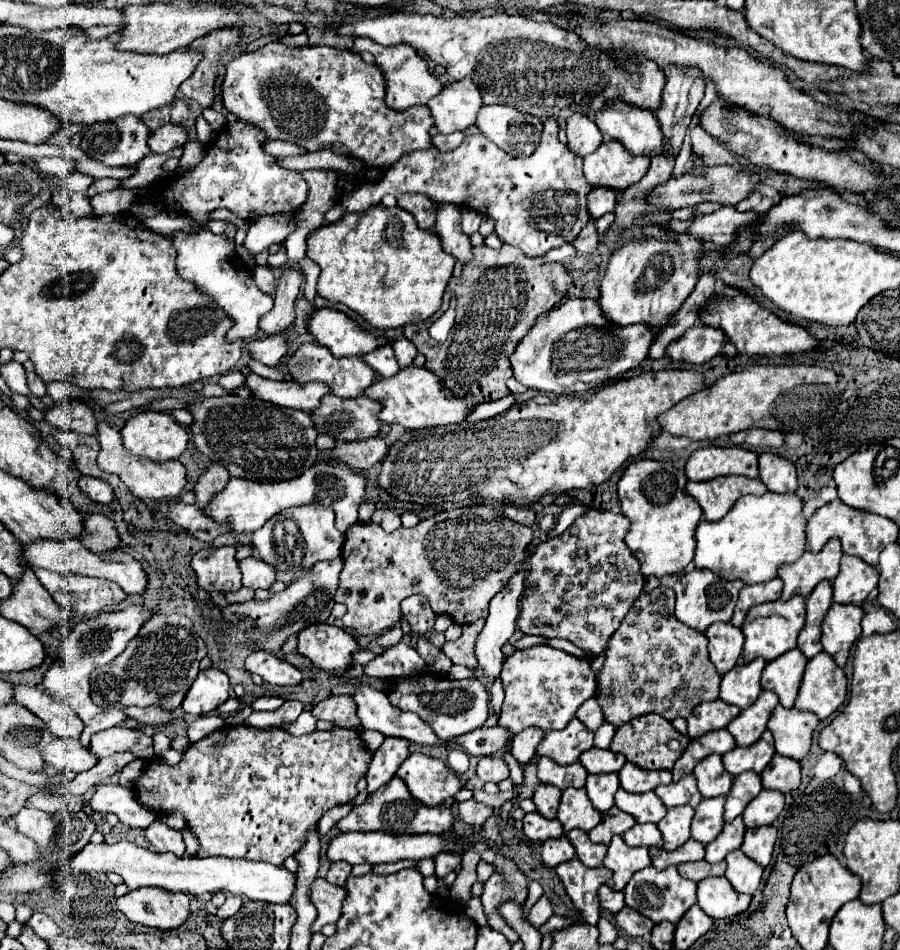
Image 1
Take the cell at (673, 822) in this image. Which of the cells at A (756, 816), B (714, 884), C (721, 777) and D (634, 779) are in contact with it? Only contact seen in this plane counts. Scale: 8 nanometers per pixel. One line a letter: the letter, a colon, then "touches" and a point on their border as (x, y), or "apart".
A: apart
B: apart
C: apart
D: apart

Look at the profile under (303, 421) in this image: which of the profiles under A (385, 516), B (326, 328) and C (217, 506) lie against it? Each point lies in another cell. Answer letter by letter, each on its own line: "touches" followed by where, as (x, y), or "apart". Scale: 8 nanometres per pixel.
A: apart
B: apart
C: touches (271, 482)

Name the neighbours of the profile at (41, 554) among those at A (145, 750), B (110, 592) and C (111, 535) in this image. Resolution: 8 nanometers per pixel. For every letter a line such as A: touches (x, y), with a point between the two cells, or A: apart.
A: apart
B: touches (83, 575)
C: touches (98, 552)

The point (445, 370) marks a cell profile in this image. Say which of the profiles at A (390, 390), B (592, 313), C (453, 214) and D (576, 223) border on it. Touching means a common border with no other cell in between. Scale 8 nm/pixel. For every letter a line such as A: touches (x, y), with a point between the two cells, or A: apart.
A: touches (449, 388)
B: touches (524, 336)
C: touches (473, 257)
D: touches (522, 251)

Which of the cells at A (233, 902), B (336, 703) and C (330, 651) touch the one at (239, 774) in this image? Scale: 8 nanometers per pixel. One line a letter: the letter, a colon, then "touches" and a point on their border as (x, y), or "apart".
A: apart
B: touches (344, 727)
C: apart

